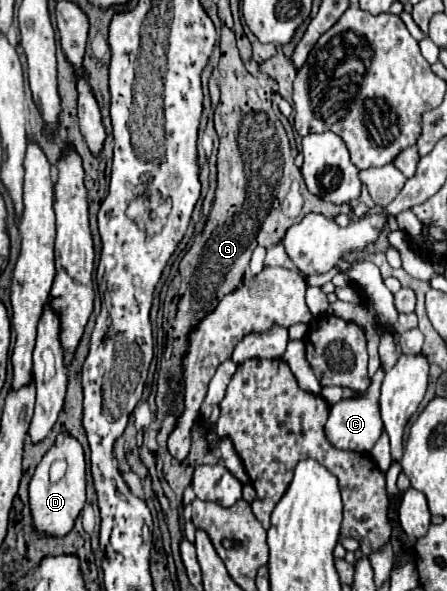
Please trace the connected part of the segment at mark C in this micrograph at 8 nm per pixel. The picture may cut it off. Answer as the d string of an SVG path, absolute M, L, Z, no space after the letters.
M380 368L372 376L372 384L366 394L362 394L360 398L342 400L330 408L330 418L326 422L326 438L330 440L332 446L340 450L348 450L348 452L370 452L372 450L372 446L382 434L382 418L380 418L380 408L378 408L382 380L384 380L384 370Z

